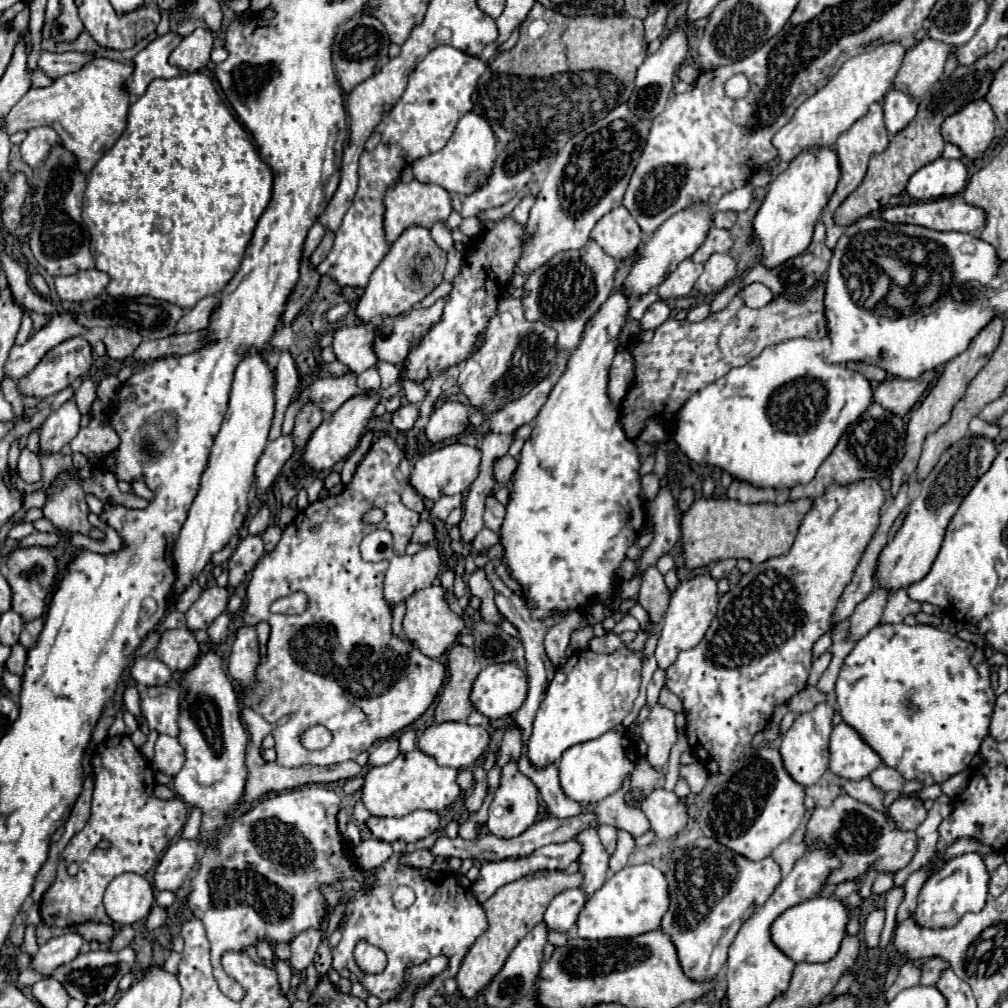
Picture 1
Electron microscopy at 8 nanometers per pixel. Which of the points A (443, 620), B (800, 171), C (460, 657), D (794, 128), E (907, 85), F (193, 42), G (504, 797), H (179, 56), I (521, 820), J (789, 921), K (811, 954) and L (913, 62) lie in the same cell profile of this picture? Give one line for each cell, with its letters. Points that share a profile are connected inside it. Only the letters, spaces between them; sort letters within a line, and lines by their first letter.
A
B
C
D
E L
F H
G I
J K

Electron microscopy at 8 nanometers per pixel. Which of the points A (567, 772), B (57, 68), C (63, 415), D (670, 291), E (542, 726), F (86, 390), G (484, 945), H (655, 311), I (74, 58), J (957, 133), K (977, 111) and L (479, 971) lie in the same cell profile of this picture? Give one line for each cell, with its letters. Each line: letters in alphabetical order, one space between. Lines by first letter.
A
B I
C
D
E
F
G L
H
J K

